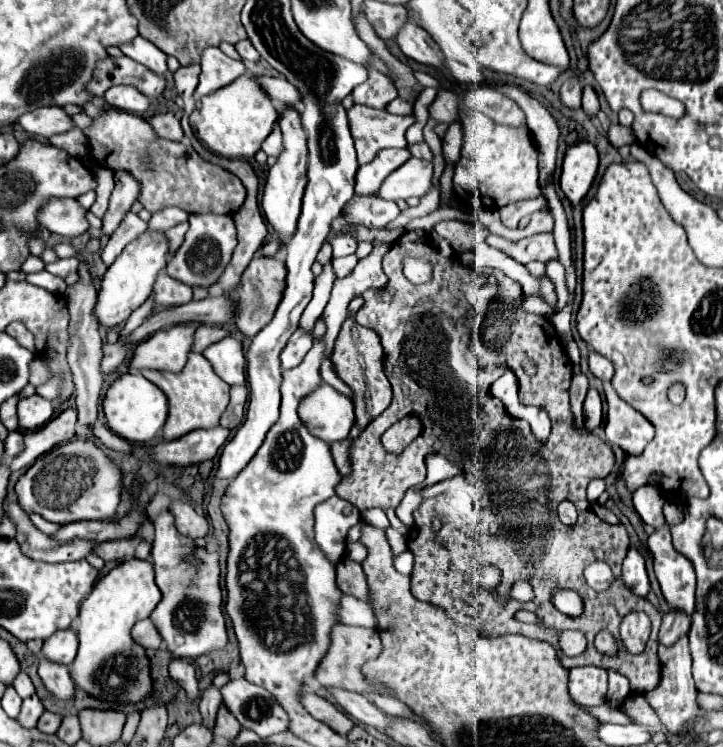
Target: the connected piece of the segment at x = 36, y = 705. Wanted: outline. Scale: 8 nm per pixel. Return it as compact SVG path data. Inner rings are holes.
M32 694L32 696L28 696L28 698L24 700L22 712L20 712L20 716L18 716L18 722L20 722L22 726L26 726L26 728L34 728L36 722L38 722L38 718L42 716L42 712L44 712L44 706L42 706L40 698L38 698L36 694Z

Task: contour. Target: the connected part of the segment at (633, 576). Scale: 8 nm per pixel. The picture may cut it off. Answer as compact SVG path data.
M634 546L628 550L628 556L624 560L622 578L632 588L634 594L638 594L638 596L648 594L650 580L648 580L648 572L646 572L646 560L644 560L644 554Z

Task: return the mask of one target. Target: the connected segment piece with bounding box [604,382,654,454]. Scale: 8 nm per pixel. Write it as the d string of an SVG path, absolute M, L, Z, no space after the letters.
M604 382L604 396L608 402L606 414L606 440L620 446L628 454L640 454L654 438L654 426L650 420L626 404L610 382Z

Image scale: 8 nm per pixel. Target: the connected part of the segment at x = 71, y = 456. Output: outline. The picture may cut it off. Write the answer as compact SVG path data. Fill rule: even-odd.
M76 440L40 456L16 482L16 496L28 514L40 514L56 524L110 520L120 502L120 470L90 440Z

